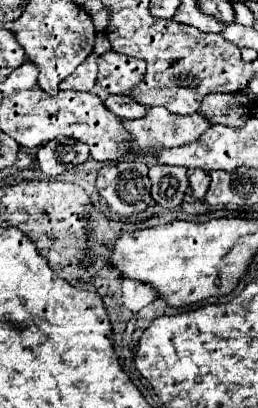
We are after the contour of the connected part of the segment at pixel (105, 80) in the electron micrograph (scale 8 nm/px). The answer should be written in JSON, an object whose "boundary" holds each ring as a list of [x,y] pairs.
{"boundary":[[[106,52],[98,58],[98,82],[108,94],[130,94],[144,78],[144,60],[128,58],[120,52]]]}

